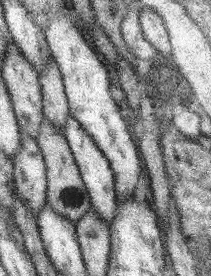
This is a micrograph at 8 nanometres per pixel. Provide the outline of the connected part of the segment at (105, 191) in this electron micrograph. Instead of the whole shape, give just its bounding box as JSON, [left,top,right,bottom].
[65,116,119,226]

